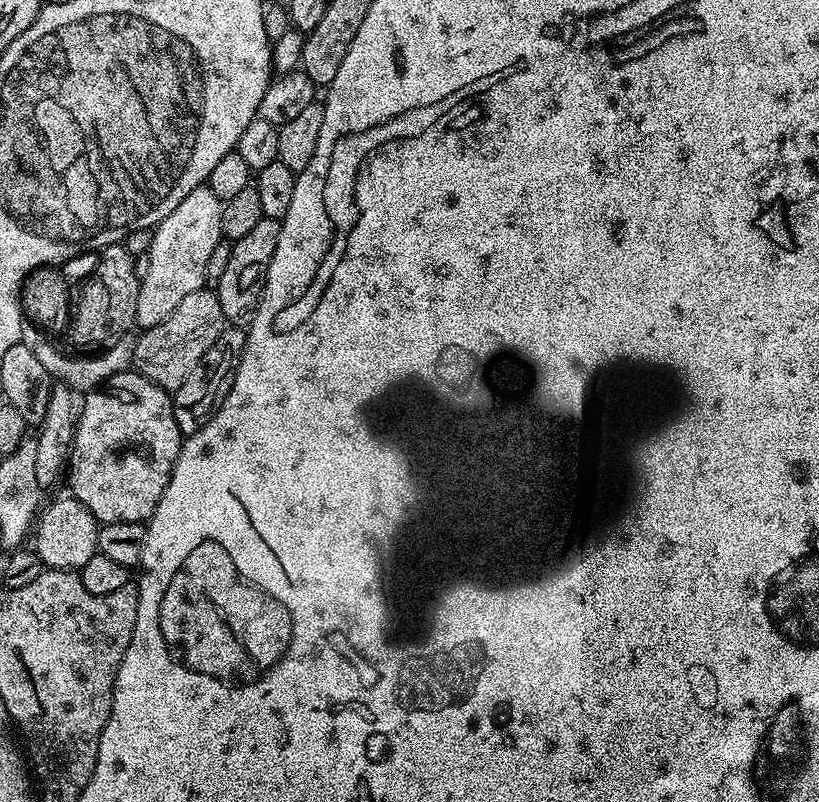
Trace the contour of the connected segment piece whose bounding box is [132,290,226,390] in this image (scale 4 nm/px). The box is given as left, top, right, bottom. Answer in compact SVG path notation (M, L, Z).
M201 290L190 294L175 308L174 314L166 318L166 322L158 322L158 326L143 329L139 333L140 341L137 339L132 349L135 371L159 388L174 390L182 386L182 382L186 382L186 374L198 366L202 354L214 346L225 326L222 306L215 291Z

